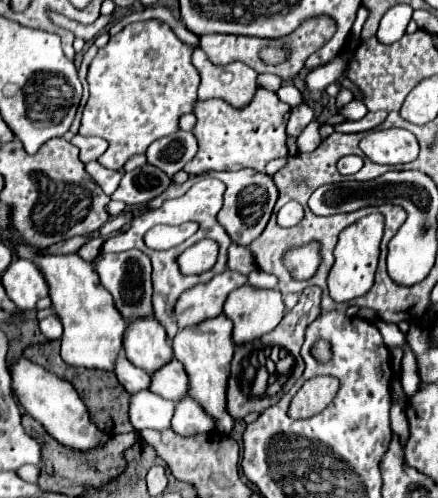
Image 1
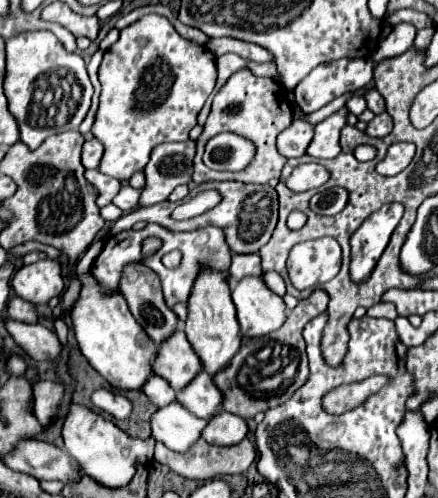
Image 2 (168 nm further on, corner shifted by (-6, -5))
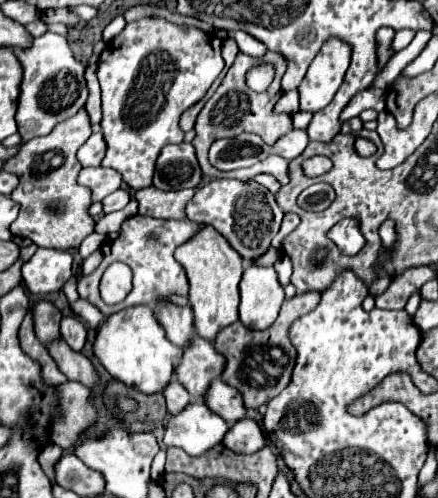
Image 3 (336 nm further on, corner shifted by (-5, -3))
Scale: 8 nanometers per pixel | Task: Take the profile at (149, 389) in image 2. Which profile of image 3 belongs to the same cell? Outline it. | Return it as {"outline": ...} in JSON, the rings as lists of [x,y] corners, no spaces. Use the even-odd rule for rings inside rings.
{"outline":[[[173,378],[171,384],[163,390],[163,396],[165,396],[165,400],[167,400],[167,410],[169,410],[173,416],[179,414],[179,412],[189,404],[189,400],[191,400],[189,392],[177,382],[177,378]]]}

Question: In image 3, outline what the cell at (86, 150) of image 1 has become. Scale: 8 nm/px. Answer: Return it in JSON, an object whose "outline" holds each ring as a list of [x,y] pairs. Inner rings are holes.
{"outline":[[[91,134],[89,140],[79,148],[77,152],[77,158],[83,166],[99,166],[103,156],[105,156],[105,140],[103,140],[103,134]]]}

